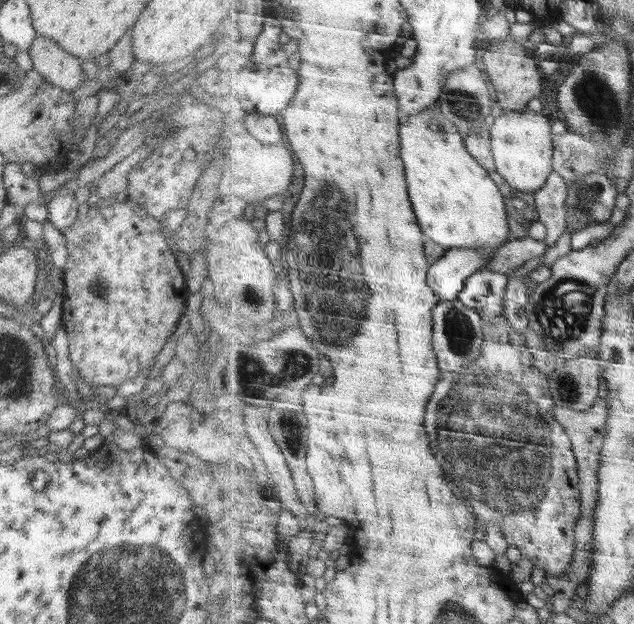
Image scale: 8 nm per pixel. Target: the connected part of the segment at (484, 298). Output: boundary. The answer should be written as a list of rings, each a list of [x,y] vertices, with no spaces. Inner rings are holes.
[[[481,270],[469,278],[460,300],[476,309],[483,318],[504,315],[506,293],[510,284],[507,274]]]

